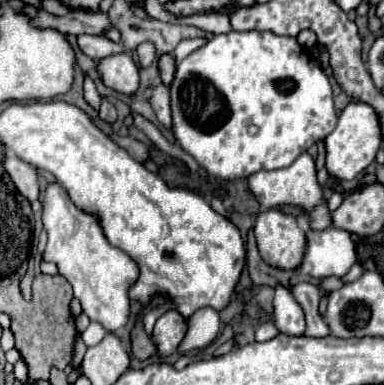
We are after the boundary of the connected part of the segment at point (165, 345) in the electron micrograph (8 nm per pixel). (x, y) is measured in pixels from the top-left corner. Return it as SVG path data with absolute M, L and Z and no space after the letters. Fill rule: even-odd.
M169 310L167 314L163 314L157 320L155 330L153 330L153 338L157 342L159 356L169 356L177 352L177 346L181 344L185 332L187 332L187 320L179 312Z

